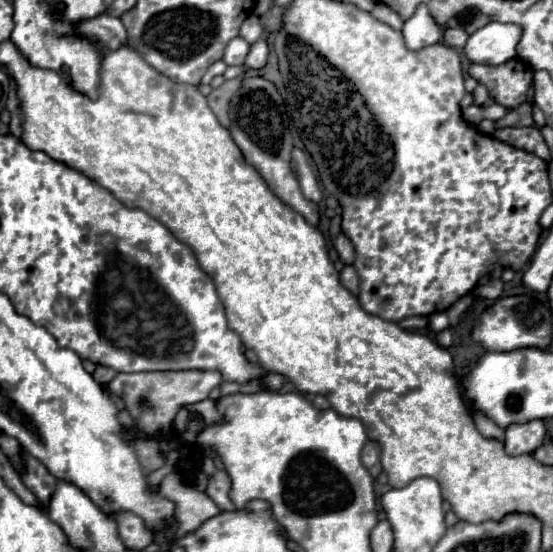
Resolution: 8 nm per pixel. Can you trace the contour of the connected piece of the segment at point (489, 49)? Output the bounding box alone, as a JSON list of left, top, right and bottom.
[464,22,522,64]

